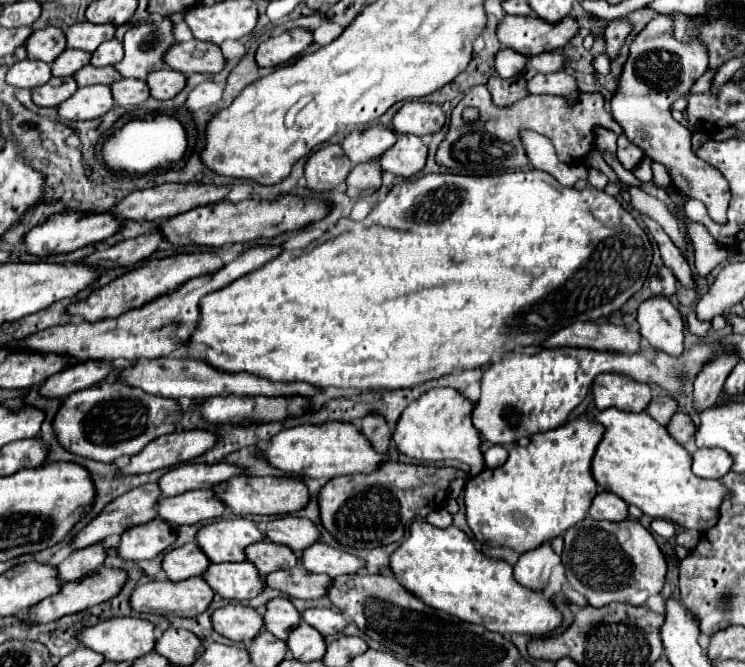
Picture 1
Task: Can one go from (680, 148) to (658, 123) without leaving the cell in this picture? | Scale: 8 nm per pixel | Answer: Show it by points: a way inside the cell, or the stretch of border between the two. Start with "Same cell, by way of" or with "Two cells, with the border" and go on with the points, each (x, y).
Same cell, by way of (683, 146), (671, 123)

